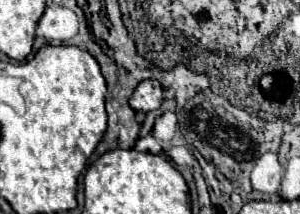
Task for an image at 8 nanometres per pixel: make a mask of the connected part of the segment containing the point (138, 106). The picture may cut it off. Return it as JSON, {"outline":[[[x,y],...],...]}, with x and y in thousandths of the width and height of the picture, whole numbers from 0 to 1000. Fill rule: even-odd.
{"outline":[[[490,369],[490,379],[463,388],[430,463],[430,491],[450,519],[477,519],[477,528],[530,509],[537,481],[543,481],[543,407],[517,369]]]}

